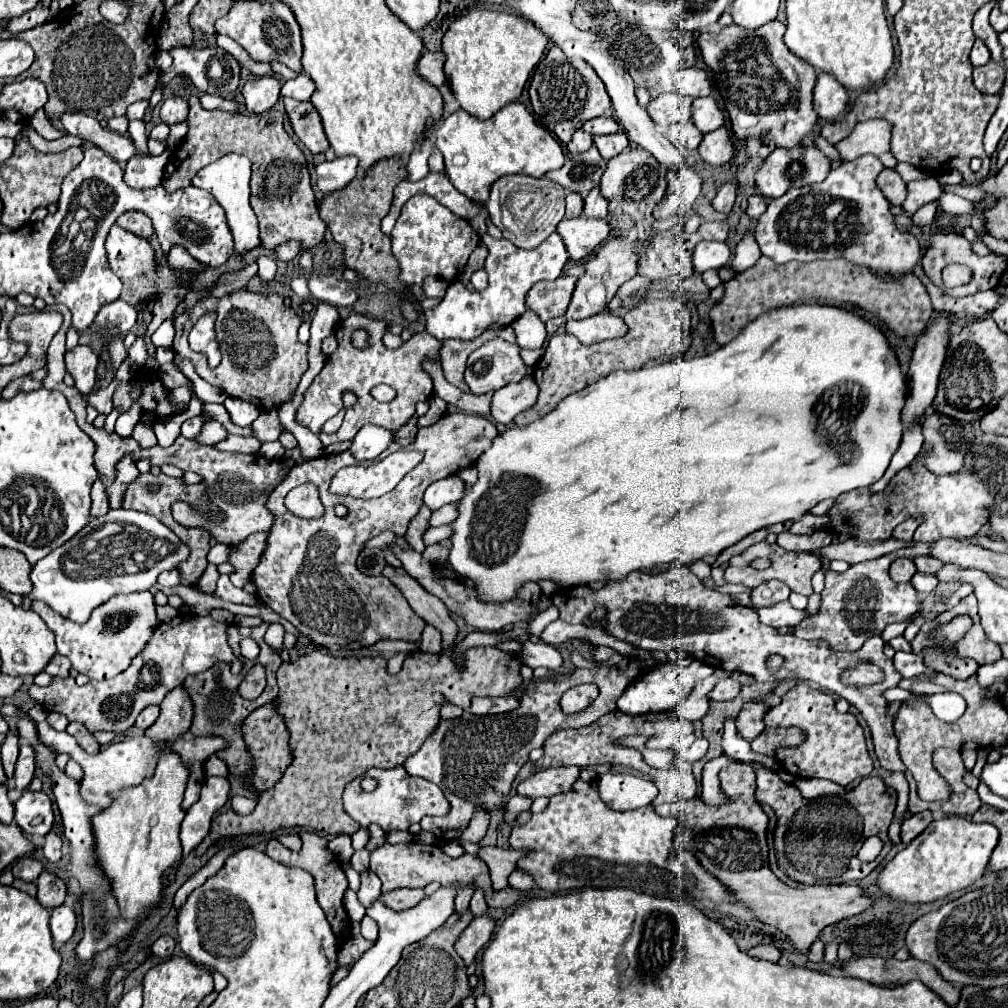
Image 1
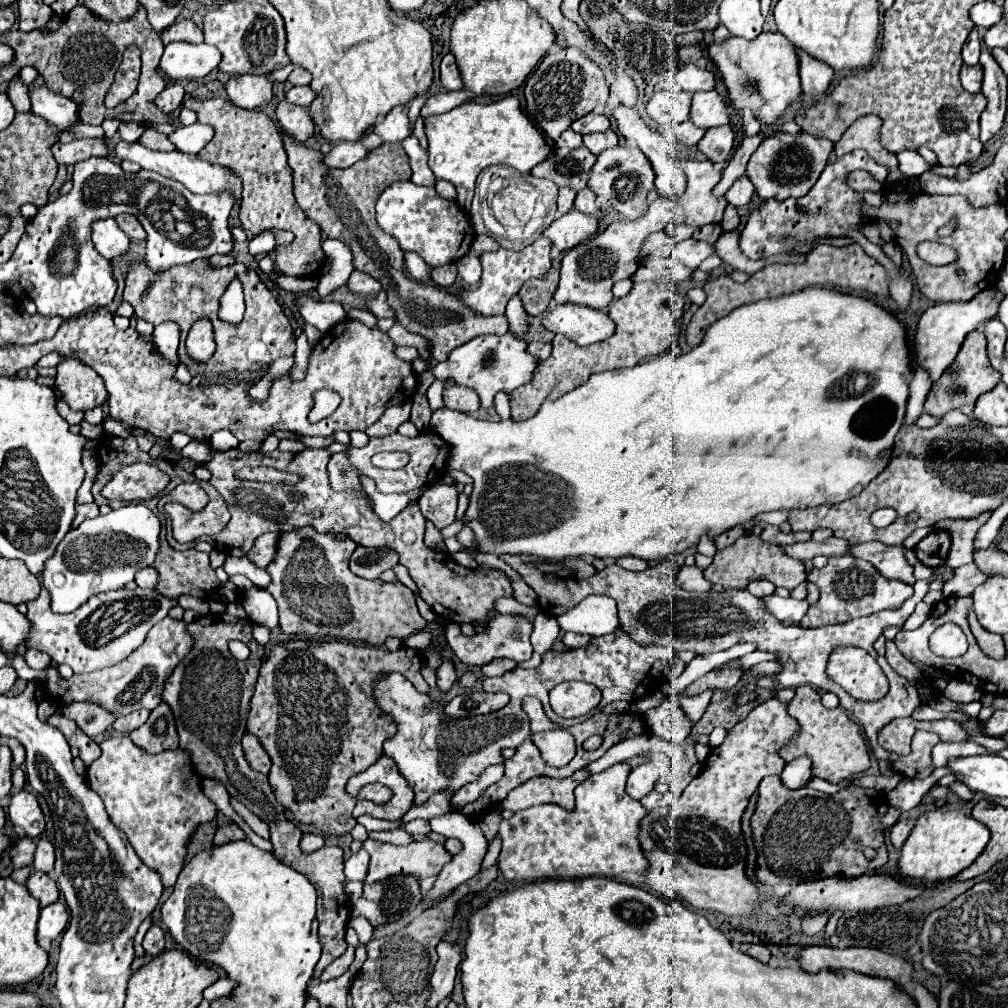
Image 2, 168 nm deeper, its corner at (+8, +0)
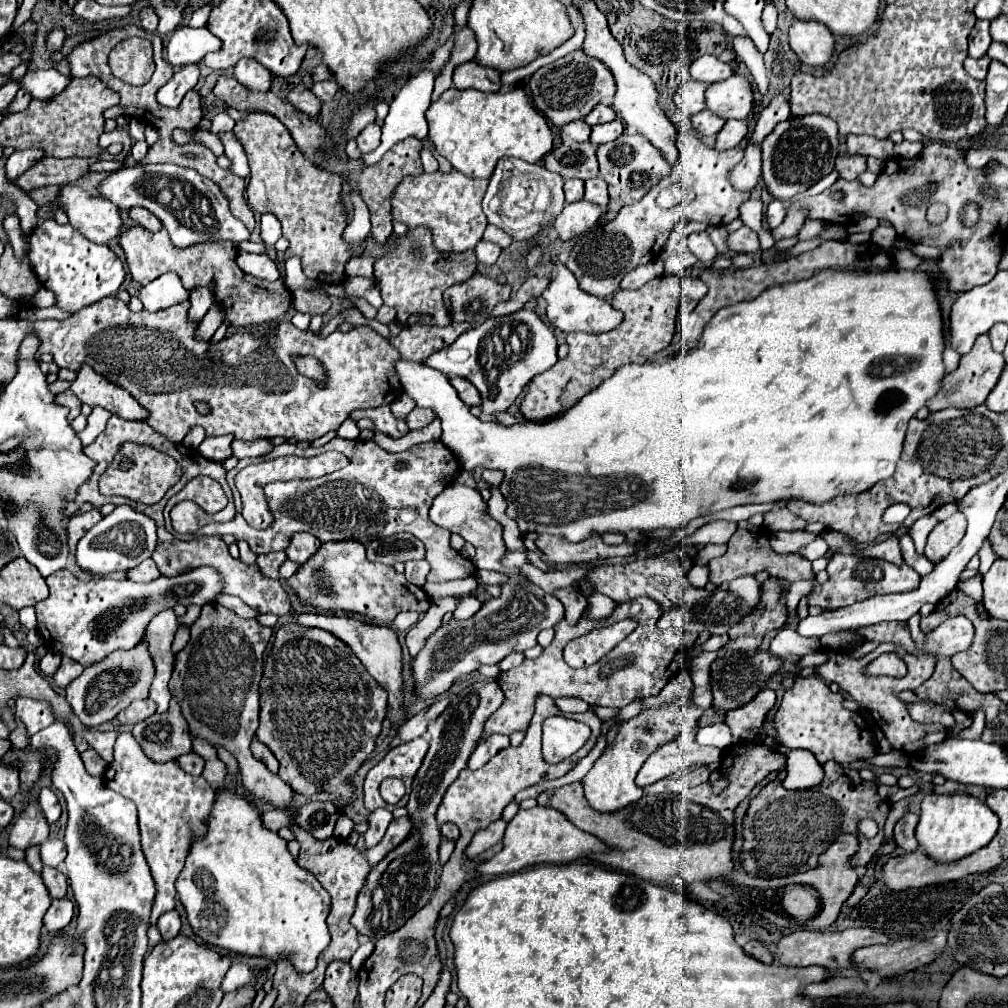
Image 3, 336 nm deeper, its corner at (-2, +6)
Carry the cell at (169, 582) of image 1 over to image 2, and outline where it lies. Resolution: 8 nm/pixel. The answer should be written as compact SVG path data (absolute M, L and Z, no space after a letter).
M150 566L150 568L142 568L142 572L138 572L138 576L136 576L136 584L140 586L140 588L156 588L156 584L158 584L158 572Z

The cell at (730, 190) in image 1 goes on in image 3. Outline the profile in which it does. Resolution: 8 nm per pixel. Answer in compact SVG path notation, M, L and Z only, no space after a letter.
M780 92L780 94L776 94L776 96L770 100L770 104L760 112L760 118L758 118L758 122L756 122L756 128L754 128L754 134L752 134L750 142L760 144L762 138L768 136L778 122L788 120L788 116L790 116L790 106L788 106L788 100L784 98L784 94Z

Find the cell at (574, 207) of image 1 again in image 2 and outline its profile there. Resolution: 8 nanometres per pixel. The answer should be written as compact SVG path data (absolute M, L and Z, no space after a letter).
M560 188L560 196L558 196L558 214L566 214L572 210L574 206L574 198L576 192L570 188Z

